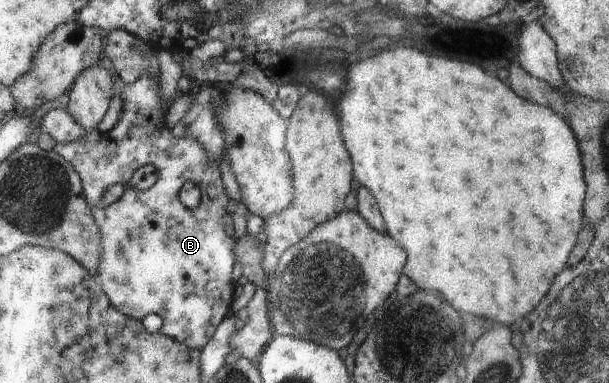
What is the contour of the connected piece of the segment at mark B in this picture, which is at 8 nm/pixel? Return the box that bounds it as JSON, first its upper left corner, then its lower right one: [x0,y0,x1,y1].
[53,73,239,349]

